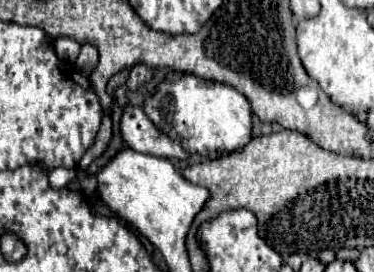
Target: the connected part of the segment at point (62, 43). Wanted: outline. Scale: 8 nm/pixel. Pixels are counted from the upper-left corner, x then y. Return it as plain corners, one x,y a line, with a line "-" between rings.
57,37
55,39
55,53
61,59
75,61
77,55
79,55
79,49
81,49
81,45
75,39
71,39
71,37

